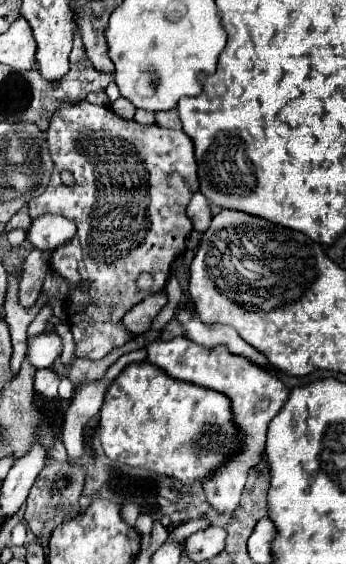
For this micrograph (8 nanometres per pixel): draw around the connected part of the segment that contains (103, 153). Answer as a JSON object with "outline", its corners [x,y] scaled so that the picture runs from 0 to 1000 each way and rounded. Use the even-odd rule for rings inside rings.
{"outline":[[[251,179],[176,186],[136,229],[136,254],[159,289],[159,307],[130,342],[84,356],[84,381],[101,388],[130,378],[159,378],[217,392],[223,399],[217,424],[153,445],[142,466],[147,477],[199,505],[194,551],[217,601],[217,633],[275,640],[384,601],[384,590],[355,580],[355,559],[419,527],[477,512],[494,463],[535,441],[535,420],[558,406],[558,395],[540,385],[540,363],[552,346],[575,335],[558,254],[529,232],[361,215],[327,200],[321,190],[263,186]],[[176,300],[194,300],[217,314],[211,328],[176,321]],[[182,456],[217,456],[228,466],[176,466]],[[419,488],[436,495],[413,505],[408,495]],[[240,502],[257,509],[234,512]]]}

